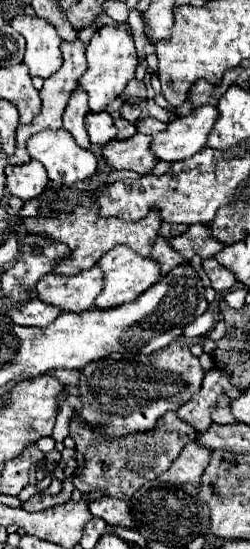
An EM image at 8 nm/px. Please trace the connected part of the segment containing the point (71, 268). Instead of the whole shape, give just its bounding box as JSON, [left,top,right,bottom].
[20,206,160,276]

